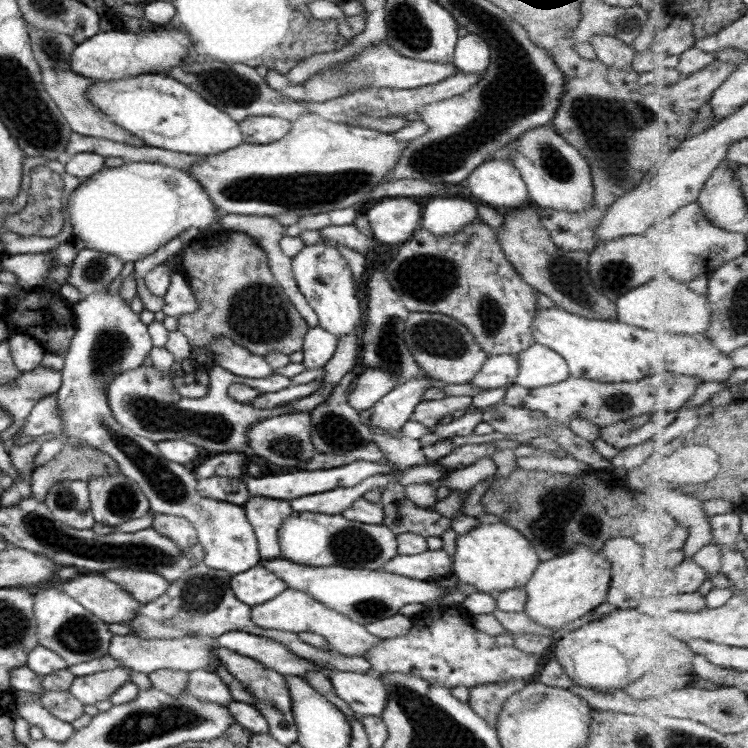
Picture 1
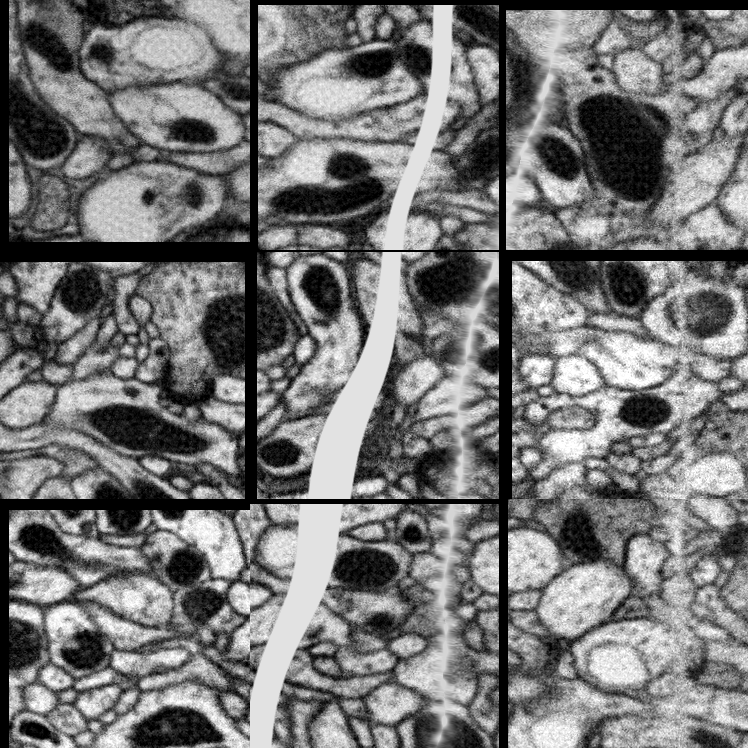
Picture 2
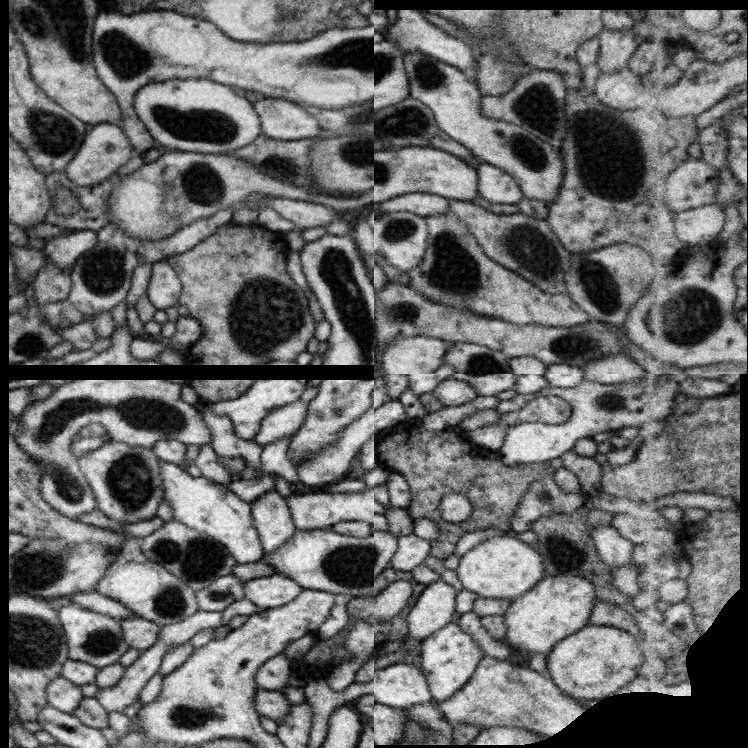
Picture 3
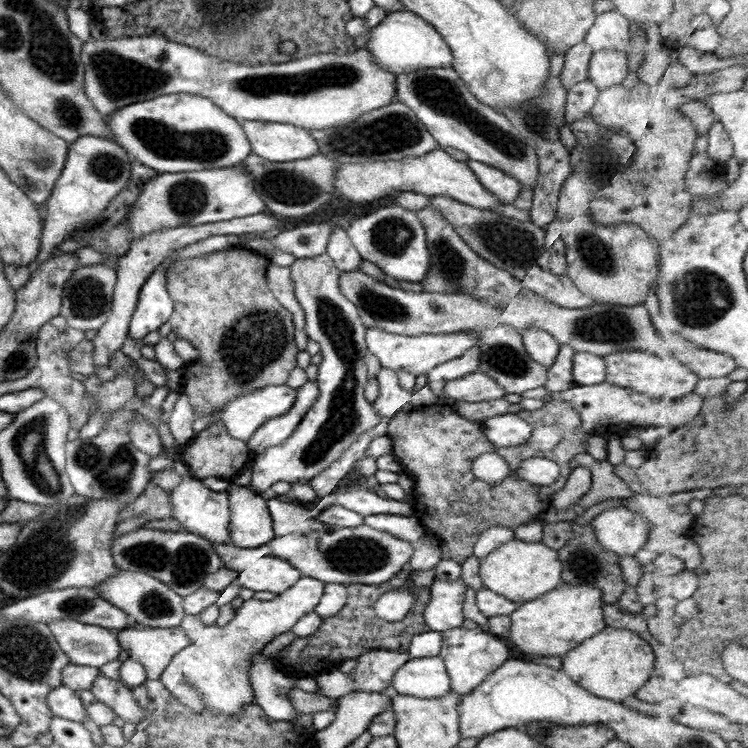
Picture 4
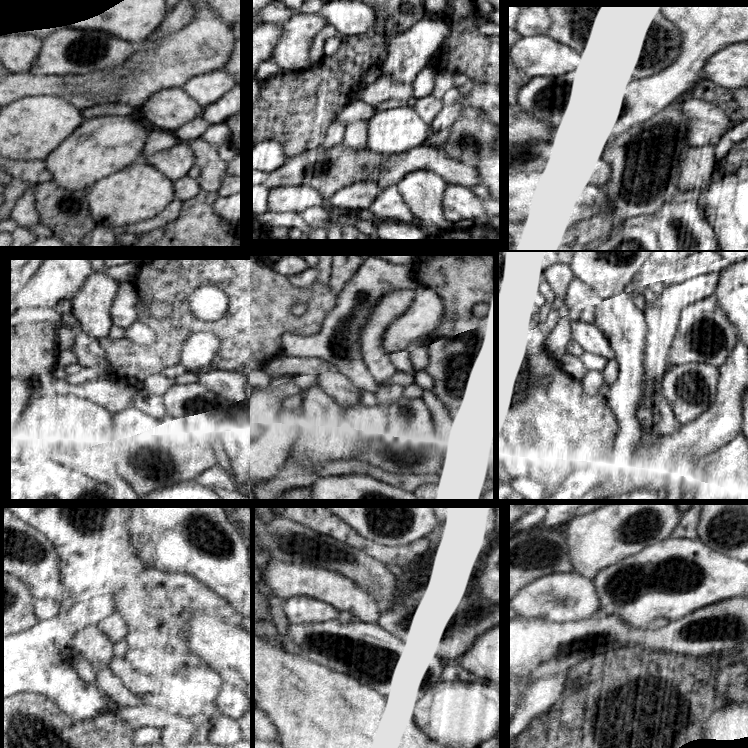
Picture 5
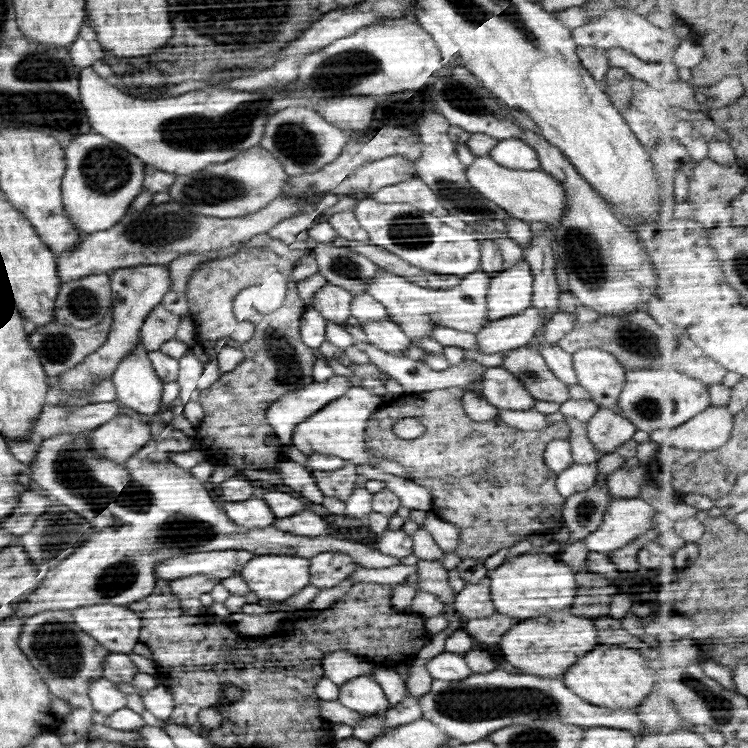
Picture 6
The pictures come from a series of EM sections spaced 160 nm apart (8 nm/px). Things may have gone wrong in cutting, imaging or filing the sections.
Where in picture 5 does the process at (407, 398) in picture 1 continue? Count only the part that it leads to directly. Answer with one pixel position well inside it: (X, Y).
(262, 407)

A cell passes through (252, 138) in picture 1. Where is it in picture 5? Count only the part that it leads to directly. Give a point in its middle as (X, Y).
(564, 596)

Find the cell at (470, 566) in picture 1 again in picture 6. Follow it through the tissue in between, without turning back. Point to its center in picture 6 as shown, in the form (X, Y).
(530, 585)

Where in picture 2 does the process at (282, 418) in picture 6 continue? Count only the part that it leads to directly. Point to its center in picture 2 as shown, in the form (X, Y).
(230, 389)

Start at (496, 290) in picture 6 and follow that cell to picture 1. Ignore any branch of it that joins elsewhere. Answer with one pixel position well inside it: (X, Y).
(373, 385)

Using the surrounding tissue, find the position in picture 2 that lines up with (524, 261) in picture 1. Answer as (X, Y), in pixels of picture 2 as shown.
(543, 267)

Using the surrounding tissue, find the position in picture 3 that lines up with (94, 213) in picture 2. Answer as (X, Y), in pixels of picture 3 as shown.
(103, 207)

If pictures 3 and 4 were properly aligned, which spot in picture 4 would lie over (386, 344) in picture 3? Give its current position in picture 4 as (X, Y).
(381, 344)

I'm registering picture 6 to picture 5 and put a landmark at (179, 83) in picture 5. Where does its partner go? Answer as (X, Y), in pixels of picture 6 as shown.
(464, 682)

